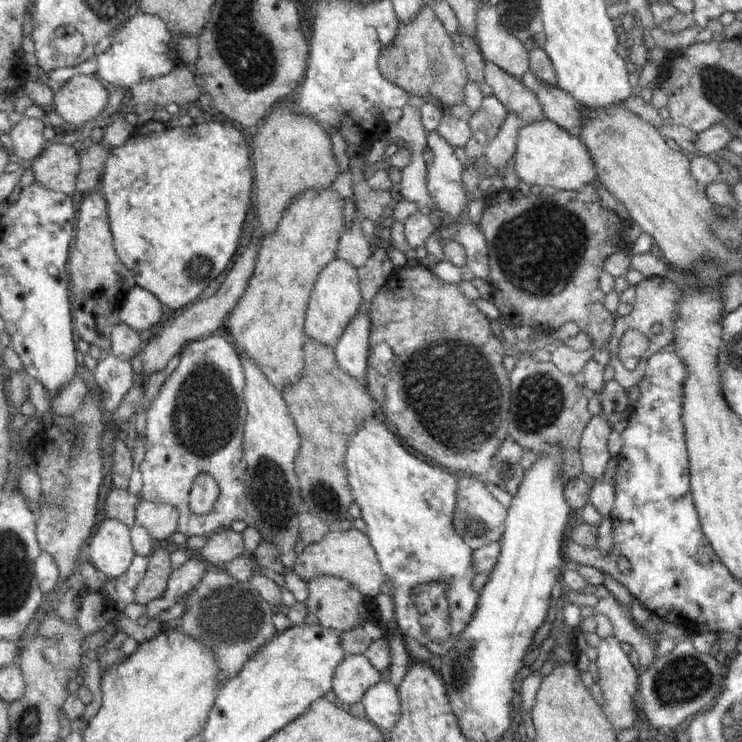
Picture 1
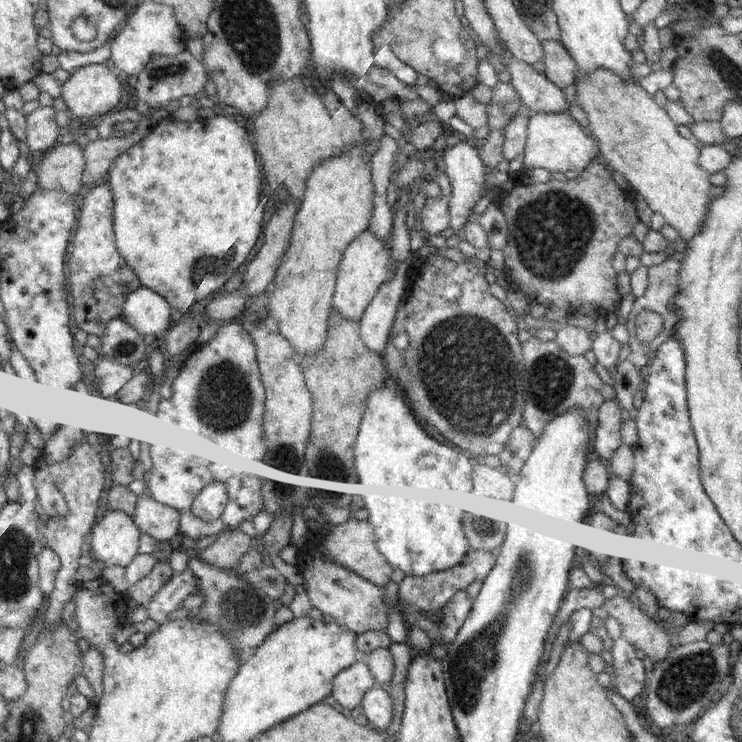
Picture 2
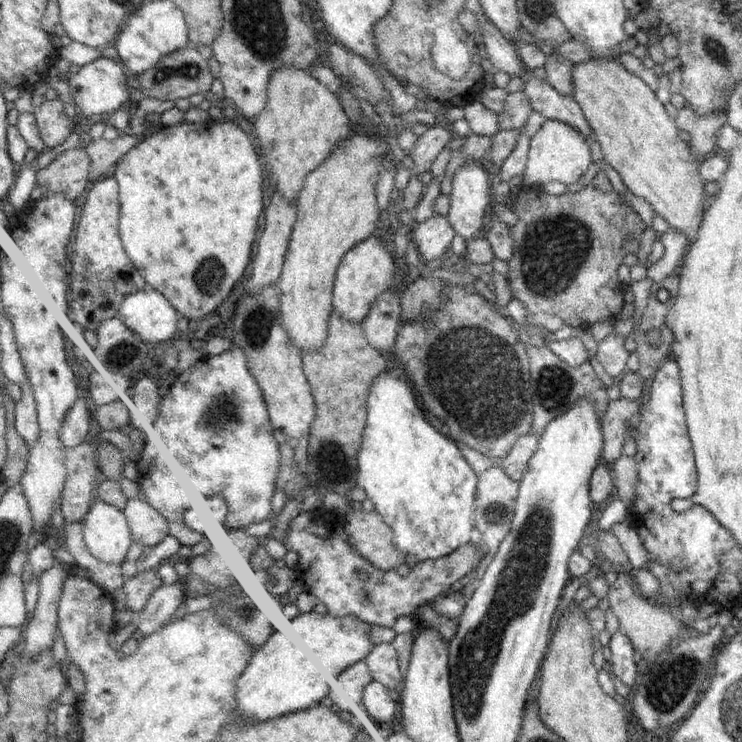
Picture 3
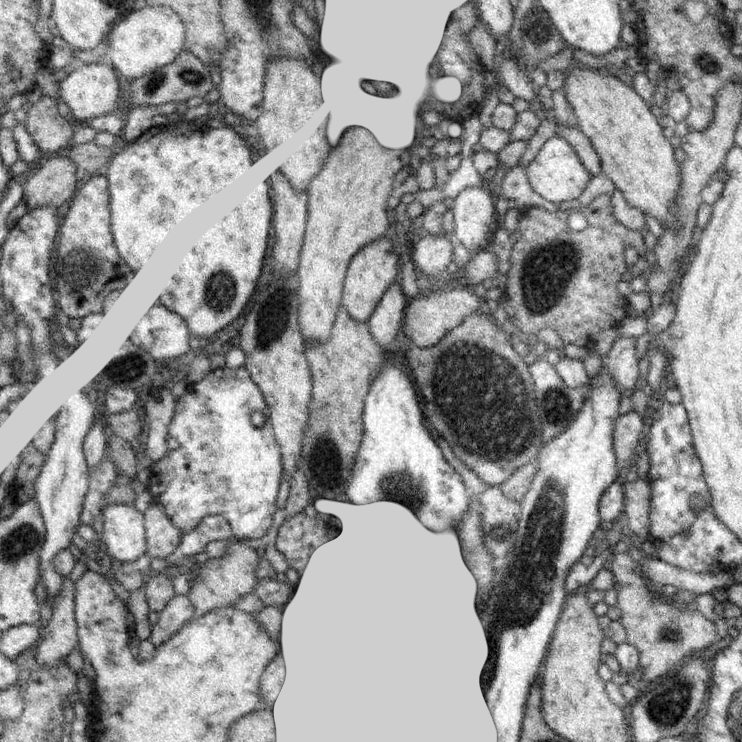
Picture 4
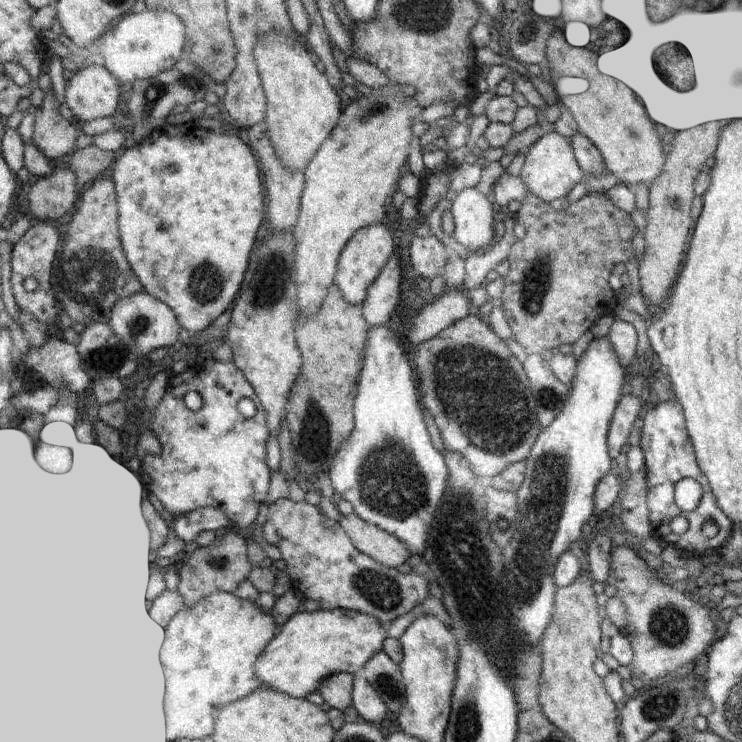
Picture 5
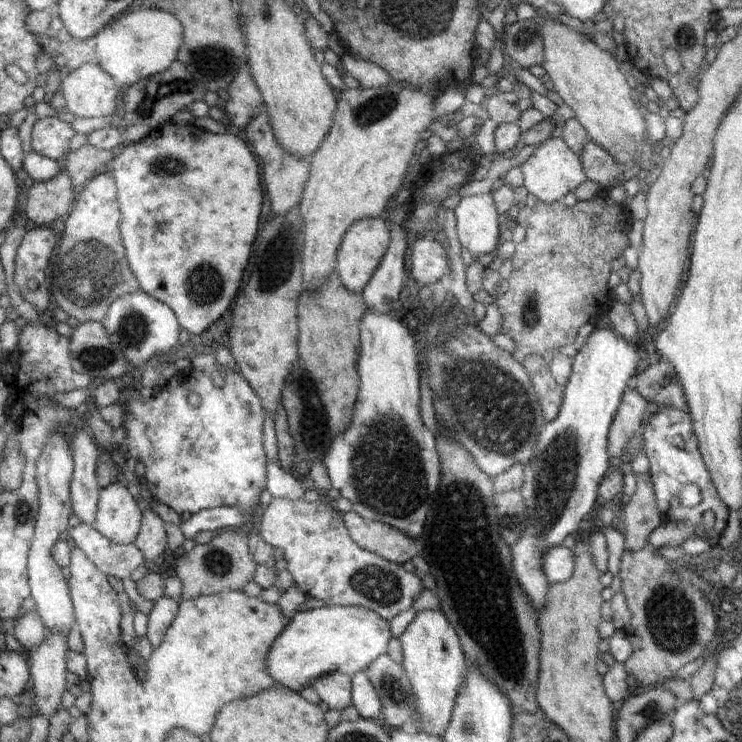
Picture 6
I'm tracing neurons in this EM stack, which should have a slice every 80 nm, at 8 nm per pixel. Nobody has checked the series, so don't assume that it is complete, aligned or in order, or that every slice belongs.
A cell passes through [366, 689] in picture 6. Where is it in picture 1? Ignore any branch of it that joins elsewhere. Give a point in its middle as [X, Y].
[383, 705]

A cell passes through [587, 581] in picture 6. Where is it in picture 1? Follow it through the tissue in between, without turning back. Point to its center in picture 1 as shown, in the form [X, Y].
[575, 738]

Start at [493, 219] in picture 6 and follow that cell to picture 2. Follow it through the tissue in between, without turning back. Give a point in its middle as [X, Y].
[462, 163]

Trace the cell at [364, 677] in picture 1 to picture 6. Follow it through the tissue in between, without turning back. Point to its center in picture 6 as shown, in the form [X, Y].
[335, 691]

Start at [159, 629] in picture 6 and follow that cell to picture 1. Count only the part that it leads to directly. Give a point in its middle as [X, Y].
[184, 581]

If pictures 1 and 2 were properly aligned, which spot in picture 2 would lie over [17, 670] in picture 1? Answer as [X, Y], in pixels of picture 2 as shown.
[20, 662]

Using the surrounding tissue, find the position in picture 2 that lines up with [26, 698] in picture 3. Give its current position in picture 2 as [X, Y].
[42, 689]

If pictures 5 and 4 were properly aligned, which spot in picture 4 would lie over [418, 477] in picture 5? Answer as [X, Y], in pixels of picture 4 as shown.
[426, 485]

